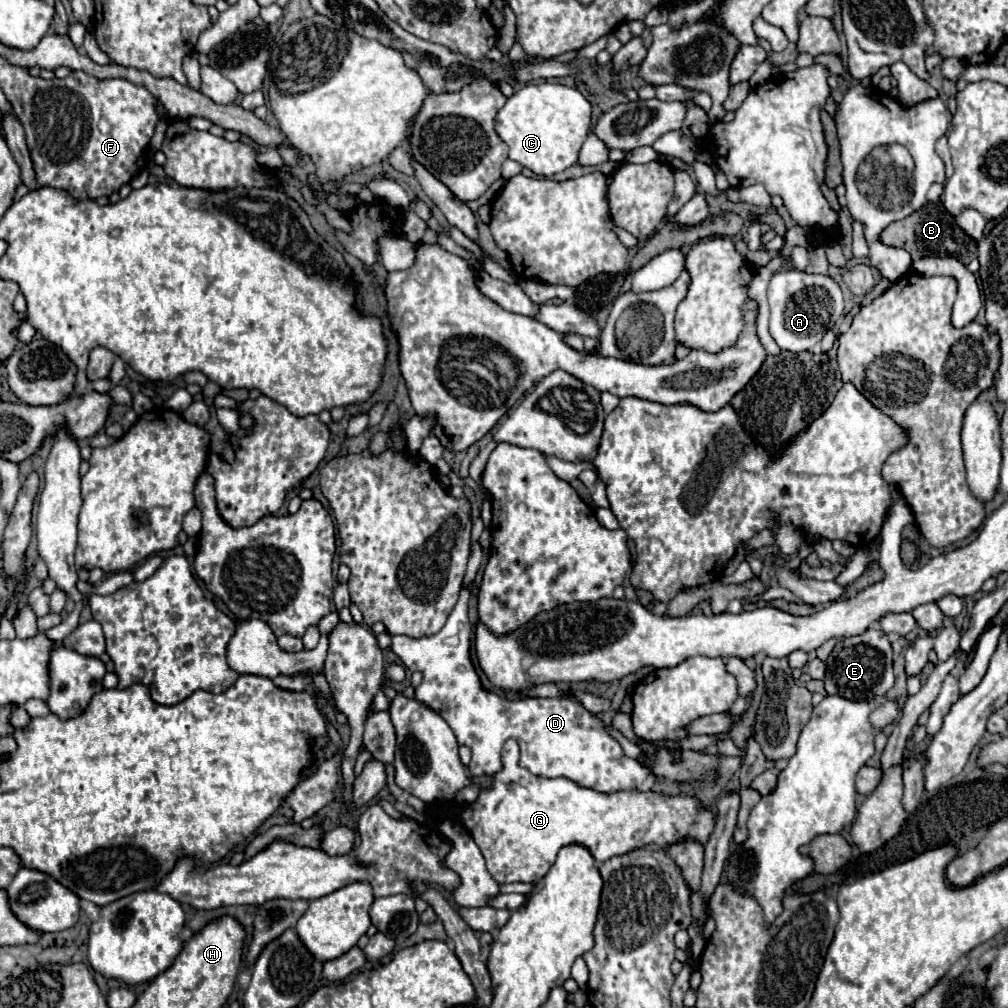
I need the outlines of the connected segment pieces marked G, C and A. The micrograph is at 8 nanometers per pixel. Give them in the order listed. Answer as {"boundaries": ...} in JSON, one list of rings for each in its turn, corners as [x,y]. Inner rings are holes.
{"boundaries":[[[[508,740],[504,744],[502,748],[504,768],[494,776],[494,788],[482,790],[480,798],[474,804],[464,808],[438,804],[436,808],[436,812],[442,814],[444,818],[466,826],[466,830],[482,850],[482,856],[486,858],[488,872],[494,876],[498,884],[508,884],[508,882],[534,884],[534,880],[544,878],[548,868],[554,864],[558,850],[562,846],[568,846],[570,842],[578,842],[586,846],[598,862],[606,862],[612,856],[622,856],[626,852],[632,852],[634,848],[646,848],[652,844],[656,844],[658,848],[668,848],[684,840],[706,844],[714,830],[716,812],[712,808],[704,808],[698,798],[686,794],[664,796],[660,792],[640,792],[640,790],[618,790],[612,794],[604,794],[604,792],[576,786],[576,782],[568,778],[540,778],[518,764],[516,748],[518,744],[514,740]]],[[[528,84],[508,98],[496,116],[496,132],[508,144],[510,158],[534,174],[552,176],[578,162],[578,152],[592,126],[592,106],[576,90],[562,84]]],[[[780,270],[768,286],[770,334],[782,350],[804,352],[816,346],[826,330],[834,328],[844,312],[844,298],[838,282],[830,276],[808,274],[802,270]]]]}

